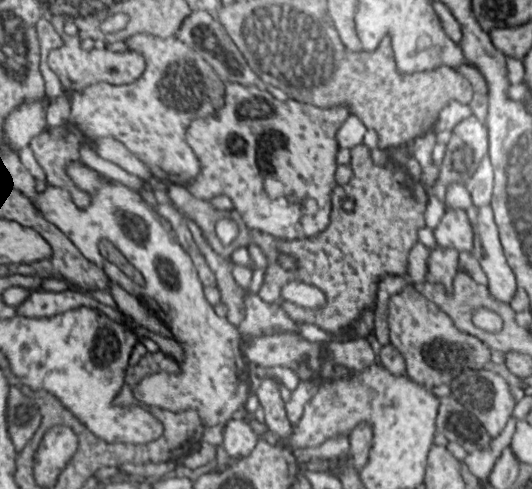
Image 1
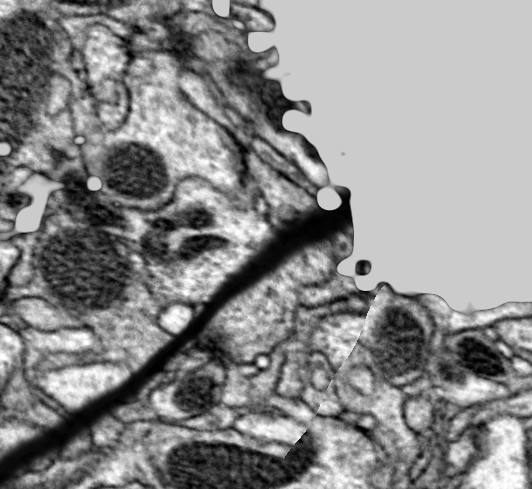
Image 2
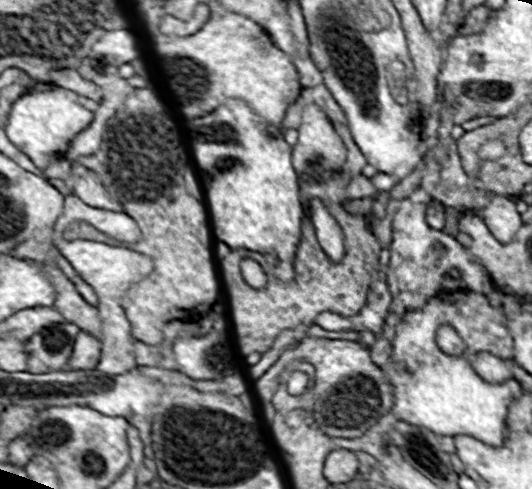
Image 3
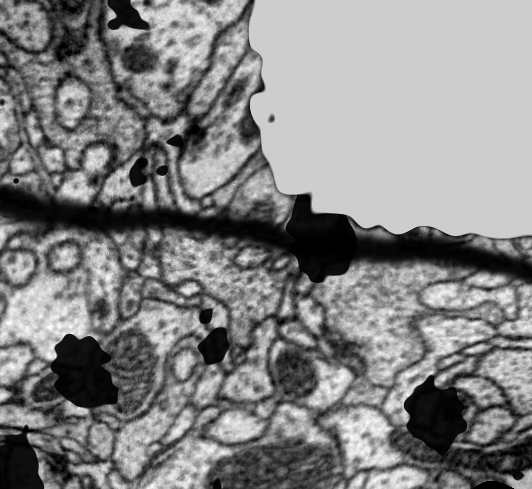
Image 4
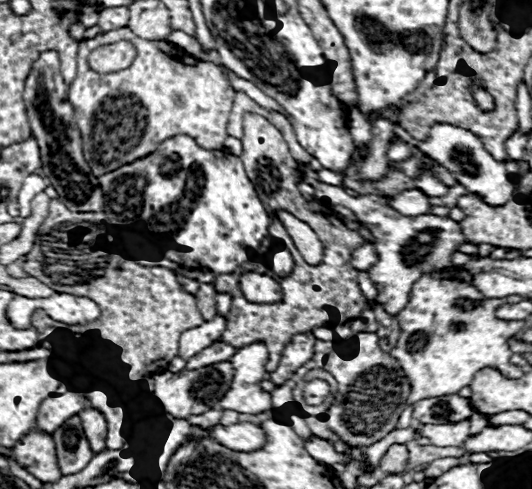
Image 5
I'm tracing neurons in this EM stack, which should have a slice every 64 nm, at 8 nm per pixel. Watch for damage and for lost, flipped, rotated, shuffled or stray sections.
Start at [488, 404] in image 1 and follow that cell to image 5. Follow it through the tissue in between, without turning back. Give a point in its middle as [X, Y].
[503, 438]

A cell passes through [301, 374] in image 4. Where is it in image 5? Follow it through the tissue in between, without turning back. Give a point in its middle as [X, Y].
[190, 393]

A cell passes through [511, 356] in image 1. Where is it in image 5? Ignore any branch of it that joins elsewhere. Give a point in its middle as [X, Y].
[396, 460]

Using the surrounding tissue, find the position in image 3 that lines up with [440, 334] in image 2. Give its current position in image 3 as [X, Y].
[397, 415]

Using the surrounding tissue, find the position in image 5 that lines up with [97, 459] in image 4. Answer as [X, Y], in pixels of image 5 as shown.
[395, 480]

